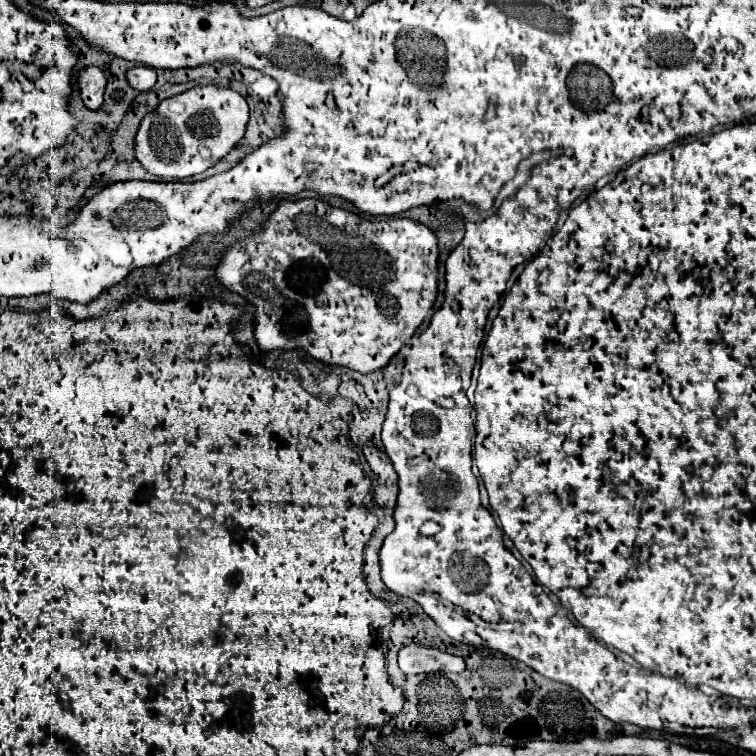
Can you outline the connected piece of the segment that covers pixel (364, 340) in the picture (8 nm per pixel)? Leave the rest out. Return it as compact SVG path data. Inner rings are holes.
M286 199L270 215L270 221L266 221L264 231L256 235L256 239L242 239L222 255L216 277L226 289L244 295L256 305L254 335L260 349L302 347L308 355L328 365L344 365L360 373L372 373L384 367L412 339L432 309L438 291L438 255L436 235L414 219L370 221L346 209L330 207L320 199ZM250 273L266 275L284 305L264 299L248 287L246 277Z

